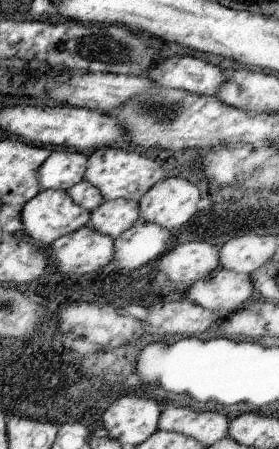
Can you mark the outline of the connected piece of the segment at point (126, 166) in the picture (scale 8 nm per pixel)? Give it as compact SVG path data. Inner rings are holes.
M115 146L109 148L99 148L95 150L89 158L87 158L87 168L83 172L83 180L87 180L91 186L95 186L101 196L103 202L113 202L113 200L131 200L131 202L139 202L141 196L157 182L161 182L167 174L163 174L161 166L157 162L153 162L151 158L139 156L139 154L129 154L123 152Z

